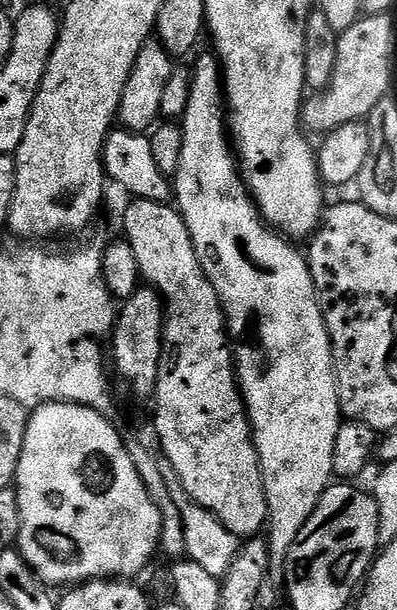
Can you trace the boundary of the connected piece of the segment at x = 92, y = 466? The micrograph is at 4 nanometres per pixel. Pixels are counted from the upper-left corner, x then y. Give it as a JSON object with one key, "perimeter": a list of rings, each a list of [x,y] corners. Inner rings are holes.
{"perimeter":[[[57,400],[54,404],[42,404],[30,412],[28,430],[24,434],[24,450],[20,454],[20,466],[16,491],[20,502],[20,534],[16,541],[16,550],[28,562],[28,566],[48,586],[54,584],[66,584],[62,586],[77,586],[88,580],[99,578],[138,578],[142,571],[150,564],[154,551],[159,551],[162,542],[162,519],[160,510],[152,498],[152,494],[144,486],[136,466],[126,449],[126,443],[122,441],[122,432],[114,429],[115,421],[109,416],[101,416],[96,410],[92,410],[83,404],[67,404],[65,400]]]}

